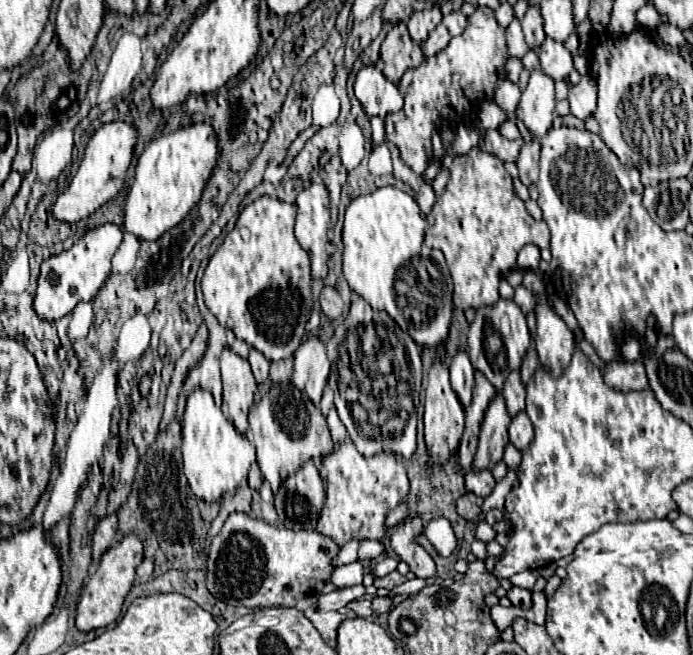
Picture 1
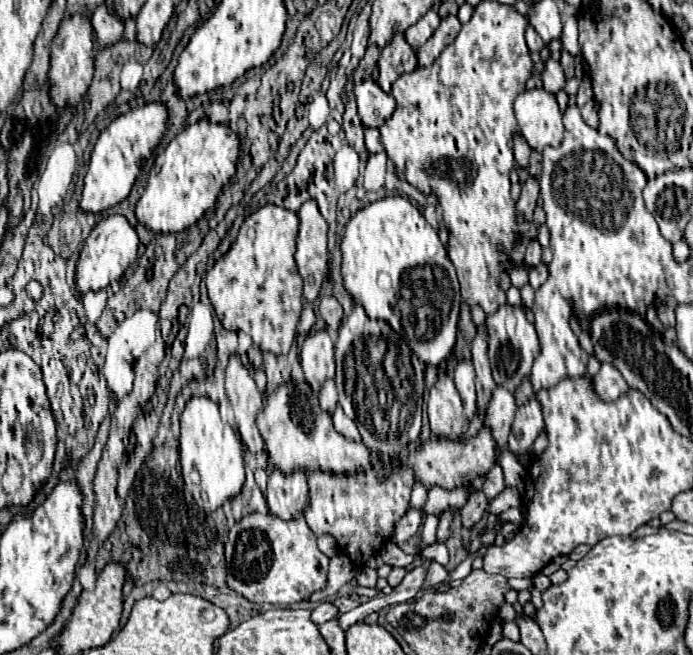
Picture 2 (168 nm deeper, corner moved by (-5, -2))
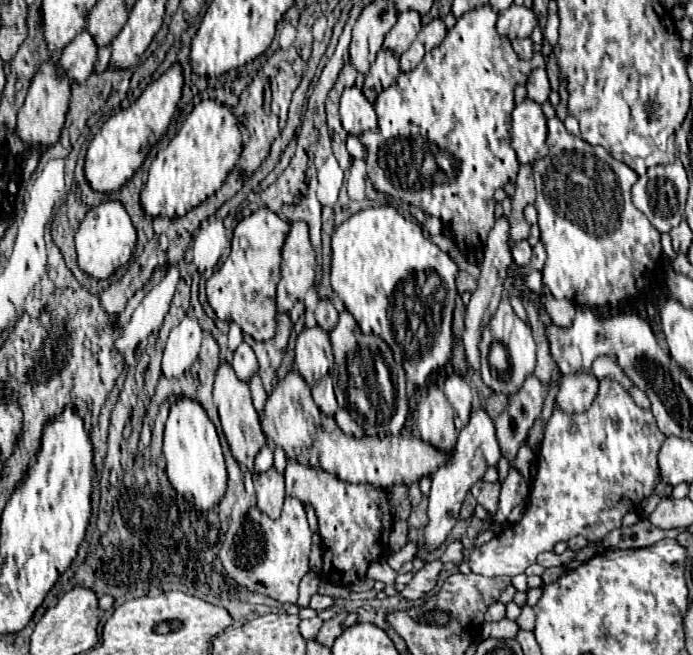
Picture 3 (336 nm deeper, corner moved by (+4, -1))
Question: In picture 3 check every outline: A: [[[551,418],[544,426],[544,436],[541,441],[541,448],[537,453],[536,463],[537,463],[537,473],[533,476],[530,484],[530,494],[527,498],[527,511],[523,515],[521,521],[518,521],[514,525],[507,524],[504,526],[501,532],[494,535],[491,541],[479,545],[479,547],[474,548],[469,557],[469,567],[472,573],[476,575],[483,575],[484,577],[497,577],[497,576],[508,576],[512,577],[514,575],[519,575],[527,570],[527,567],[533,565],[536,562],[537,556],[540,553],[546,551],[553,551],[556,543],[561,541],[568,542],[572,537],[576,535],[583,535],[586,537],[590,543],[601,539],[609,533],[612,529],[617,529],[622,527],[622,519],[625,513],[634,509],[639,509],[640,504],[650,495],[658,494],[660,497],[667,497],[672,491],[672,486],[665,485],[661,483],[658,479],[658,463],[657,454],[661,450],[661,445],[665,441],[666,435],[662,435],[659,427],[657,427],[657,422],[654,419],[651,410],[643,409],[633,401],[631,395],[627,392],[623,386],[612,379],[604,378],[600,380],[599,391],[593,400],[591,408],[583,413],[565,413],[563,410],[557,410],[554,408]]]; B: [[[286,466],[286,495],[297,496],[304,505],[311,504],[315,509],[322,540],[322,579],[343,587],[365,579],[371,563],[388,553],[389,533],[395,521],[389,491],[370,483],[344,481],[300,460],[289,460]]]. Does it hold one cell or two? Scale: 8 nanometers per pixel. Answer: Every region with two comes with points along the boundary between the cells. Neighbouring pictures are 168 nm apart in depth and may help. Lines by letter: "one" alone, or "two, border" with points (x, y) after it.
A: one
B: one

